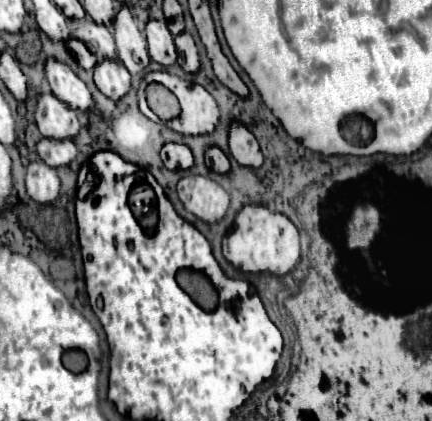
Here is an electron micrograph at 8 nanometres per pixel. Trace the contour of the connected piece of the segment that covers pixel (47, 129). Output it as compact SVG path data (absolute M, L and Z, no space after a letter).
M39 93L35 107L35 121L43 137L65 139L79 133L77 113L53 93Z

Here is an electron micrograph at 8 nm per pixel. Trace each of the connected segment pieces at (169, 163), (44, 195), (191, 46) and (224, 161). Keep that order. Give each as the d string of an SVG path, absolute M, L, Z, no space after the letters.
M165 143L161 149L161 159L167 169L177 171L177 169L191 169L193 167L193 155L191 149L183 143Z
M31 161L25 175L27 193L37 203L51 203L59 195L59 177L57 169L45 165L43 161Z
M183 31L175 37L175 47L177 47L177 63L181 65L183 71L195 73L199 71L199 57L197 57L197 47L193 37Z
M207 147L207 149L205 149L205 159L207 159L207 165L209 165L211 171L227 173L227 171L231 169L227 155L225 155L219 147Z

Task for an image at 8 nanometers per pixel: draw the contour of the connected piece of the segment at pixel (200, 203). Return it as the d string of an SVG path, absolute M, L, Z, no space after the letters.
M187 175L177 183L177 195L187 211L207 223L217 223L229 207L227 191L213 179L203 175Z

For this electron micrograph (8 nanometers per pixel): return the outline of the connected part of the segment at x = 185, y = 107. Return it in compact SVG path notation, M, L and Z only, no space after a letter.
M147 71L147 81L163 83L181 103L181 115L165 121L169 129L185 135L201 135L211 133L219 123L219 107L209 91L201 85L189 83L167 71Z

